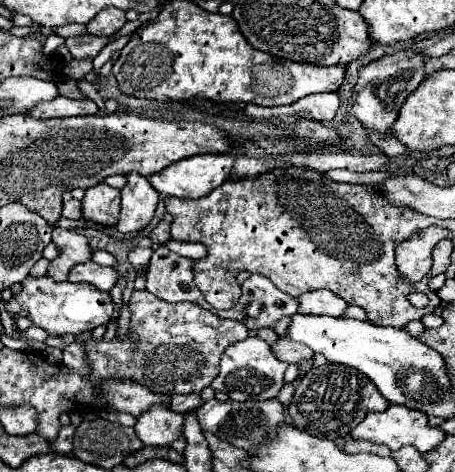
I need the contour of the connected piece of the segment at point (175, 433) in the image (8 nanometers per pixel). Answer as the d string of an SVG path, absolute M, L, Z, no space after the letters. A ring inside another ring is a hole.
M153 404L137 418L135 432L147 446L167 446L183 432L183 416L175 414L167 404Z

